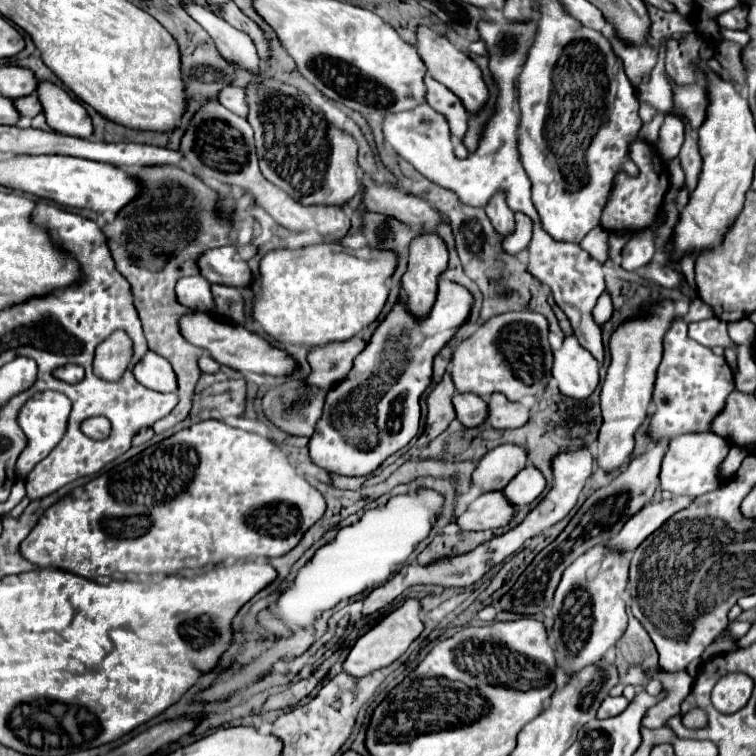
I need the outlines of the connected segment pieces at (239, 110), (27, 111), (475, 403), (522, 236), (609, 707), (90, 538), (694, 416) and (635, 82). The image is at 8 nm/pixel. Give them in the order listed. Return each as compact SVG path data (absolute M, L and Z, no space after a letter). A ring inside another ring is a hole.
M226 86L226 88L222 88L222 94L218 98L220 98L222 106L226 106L234 114L246 118L246 112L248 112L246 94L244 94L244 90L240 86Z
M32 94L32 96L26 96L26 98L14 100L14 106L16 106L16 110L18 110L20 116L30 116L30 118L34 118L36 114L42 112L42 106L40 106L40 102L38 102L38 98L36 98L34 94Z
M454 394L452 402L454 402L454 408L456 408L458 420L466 428L476 428L476 426L486 422L488 404L480 396L476 396L476 394Z
M516 212L516 228L502 240L502 248L506 250L506 254L520 254L522 250L528 248L530 238L532 238L532 220L526 214Z
M608 696L608 698L602 702L602 706L598 708L598 718L616 716L616 714L620 714L622 710L626 710L626 706L628 706L628 700L626 700L624 696L618 696L618 698Z
M204 420L200 424L194 424L190 428L176 432L174 436L146 448L138 456L114 466L112 470L108 470L108 472L100 474L98 478L94 478L92 482L88 482L86 486L76 488L70 496L62 498L56 506L48 508L46 514L40 518L38 526L22 542L20 554L22 554L22 558L26 558L28 562L32 562L38 567L60 568L60 570L78 574L78 576L88 578L88 580L112 576L114 572L122 572L122 574L128 574L128 572L176 574L182 568L198 570L198 568L204 568L206 564L220 564L228 556L232 556L236 560L246 560L250 556L278 558L282 554L288 554L288 550L292 550L302 540L302 534L306 534L306 530L314 522L318 522L318 518L322 518L324 512L326 512L326 500L322 498L322 494L304 476L300 476L296 472L296 468L288 462L288 458L284 456L284 452L280 450L280 446L276 442L272 442L270 438L264 438L260 434L254 434L254 432L244 432L244 430L226 426L220 420Z
M676 320L664 336L664 358L658 366L652 402L656 406L648 434L652 440L672 440L678 434L710 432L714 418L726 406L726 398L734 390L734 372L724 356L716 356L710 348L688 338L688 324Z
M606 22L606 30L602 30L610 38L610 44L614 46L614 52L620 56L624 71L634 87L637 87L645 74L650 74L656 65L658 51L650 46L631 46L618 38L614 38L612 26ZM628 50L628 52L626 52Z

